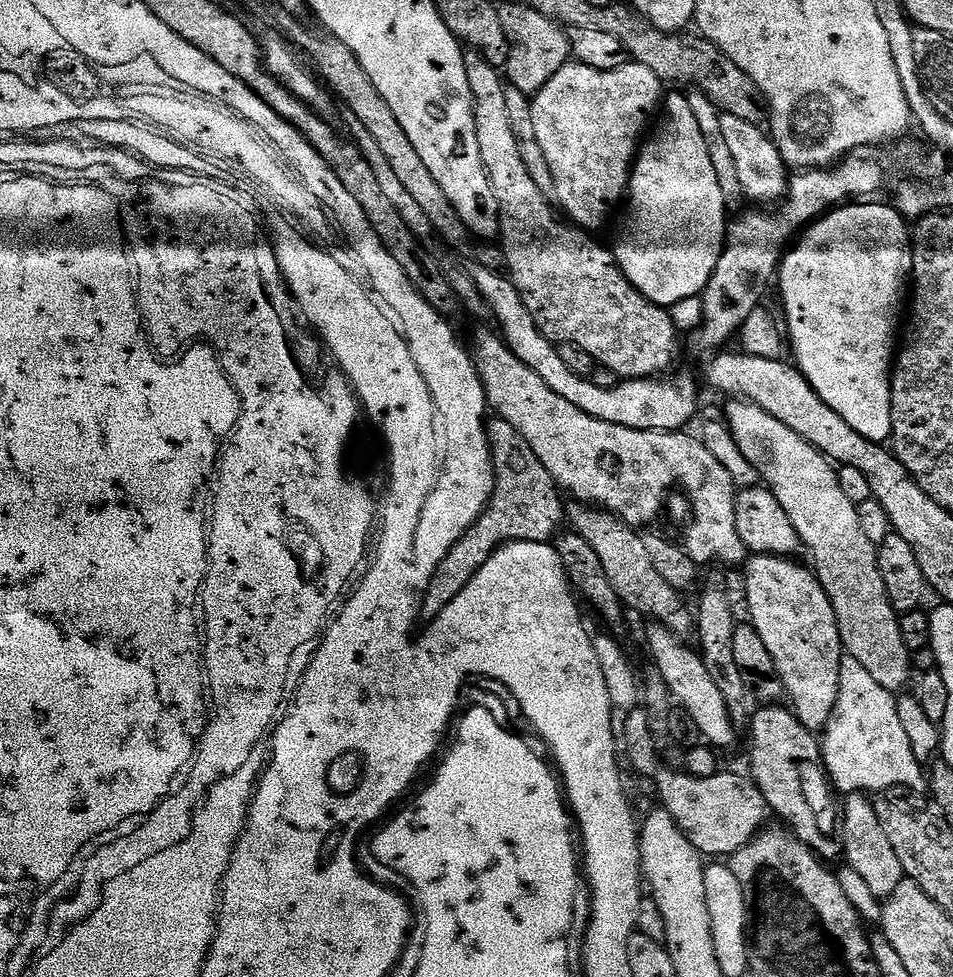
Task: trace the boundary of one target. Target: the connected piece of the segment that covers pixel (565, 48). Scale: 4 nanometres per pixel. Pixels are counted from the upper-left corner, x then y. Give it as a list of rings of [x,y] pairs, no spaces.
[[[518,2],[512,4],[501,3],[498,7],[498,19],[502,22],[502,30],[506,30],[506,42],[508,43],[508,63],[506,65],[506,80],[511,87],[522,90],[529,98],[536,95],[562,70],[562,66],[569,63],[572,56],[572,42],[565,25],[559,24],[557,20],[546,18],[546,14],[540,14],[530,6],[522,6]]]

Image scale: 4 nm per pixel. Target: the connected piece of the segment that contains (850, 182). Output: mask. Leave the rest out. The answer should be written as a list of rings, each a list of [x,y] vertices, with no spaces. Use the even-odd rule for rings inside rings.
[[[849,154],[844,157],[843,160],[839,161],[835,166],[831,168],[810,168],[807,170],[800,170],[795,173],[788,181],[788,191],[786,193],[786,199],[777,207],[775,210],[756,210],[760,212],[744,212],[741,211],[736,221],[734,219],[727,225],[727,247],[724,248],[721,256],[718,258],[717,268],[713,272],[713,276],[710,278],[707,286],[704,288],[702,293],[702,301],[704,304],[704,319],[702,325],[694,332],[694,337],[696,337],[696,344],[700,348],[716,348],[712,350],[720,350],[725,347],[724,344],[728,339],[731,338],[732,335],[734,337],[741,331],[743,324],[746,322],[747,318],[750,317],[750,314],[754,312],[754,310],[758,307],[761,307],[762,301],[760,299],[763,298],[764,295],[768,292],[768,283],[773,283],[774,277],[778,272],[778,265],[781,263],[782,257],[785,255],[786,249],[793,243],[794,237],[801,230],[807,229],[809,225],[813,222],[820,219],[821,216],[825,215],[829,210],[837,207],[843,206],[849,202],[855,201],[857,198],[872,198],[875,192],[880,192],[884,188],[884,183],[888,180],[888,172],[884,169],[884,164],[880,160],[875,160],[874,157],[868,156],[872,154]]]

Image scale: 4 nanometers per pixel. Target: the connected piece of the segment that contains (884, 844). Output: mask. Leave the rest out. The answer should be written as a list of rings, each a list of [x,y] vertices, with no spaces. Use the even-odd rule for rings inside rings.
[[[849,795],[842,804],[842,856],[847,867],[858,870],[866,886],[874,890],[874,894],[887,898],[898,890],[904,879],[902,862],[898,862],[898,854],[894,854],[894,846],[890,846],[890,838],[886,838],[886,830],[882,830],[882,822],[878,822],[875,803],[867,795]]]

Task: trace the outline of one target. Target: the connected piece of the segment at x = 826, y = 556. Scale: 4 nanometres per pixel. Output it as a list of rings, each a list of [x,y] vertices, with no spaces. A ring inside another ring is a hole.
[[[732,402],[726,408],[728,426],[733,434],[738,450],[754,466],[759,479],[777,499],[779,507],[786,512],[790,522],[794,522],[794,530],[798,530],[801,545],[812,551],[812,560],[816,563],[815,579],[820,581],[830,602],[834,606],[834,614],[840,631],[840,642],[847,655],[858,658],[867,672],[873,676],[874,682],[893,694],[905,691],[908,679],[912,676],[913,657],[908,651],[906,642],[902,642],[900,616],[894,610],[890,598],[886,594],[886,586],[882,582],[882,574],[878,570],[876,557],[877,545],[866,538],[862,526],[858,523],[857,501],[848,497],[848,492],[842,490],[839,471],[832,461],[827,460],[810,442],[798,438],[790,426],[782,426],[778,418],[770,418],[766,410],[747,402]]]

